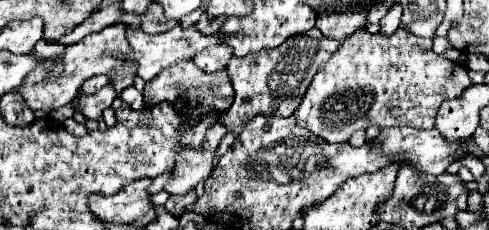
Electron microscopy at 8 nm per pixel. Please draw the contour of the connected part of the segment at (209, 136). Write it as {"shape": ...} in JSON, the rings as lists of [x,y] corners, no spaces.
{"shape":[[[215,124],[207,130],[203,138],[201,150],[183,150],[171,168],[171,180],[165,186],[165,192],[169,194],[187,194],[193,190],[203,178],[211,176],[211,162],[215,158],[215,150],[219,140],[225,136],[223,124]]]}

